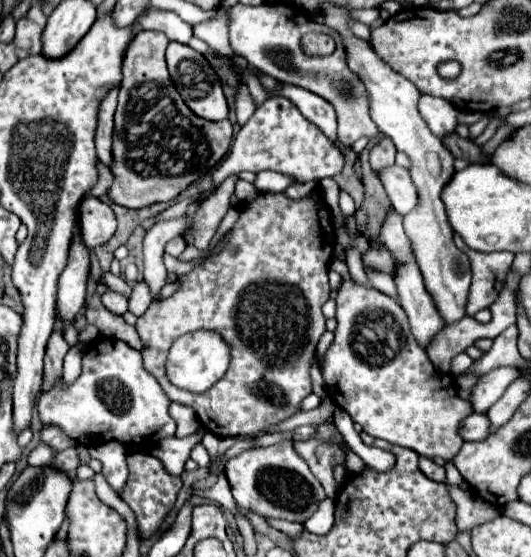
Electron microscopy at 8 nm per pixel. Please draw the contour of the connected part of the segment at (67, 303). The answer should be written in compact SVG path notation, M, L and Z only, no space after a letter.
M76 225L72 245L70 245L68 265L58 281L58 315L64 321L72 321L74 315L84 305L88 269L90 269L90 251L80 241L78 225Z

